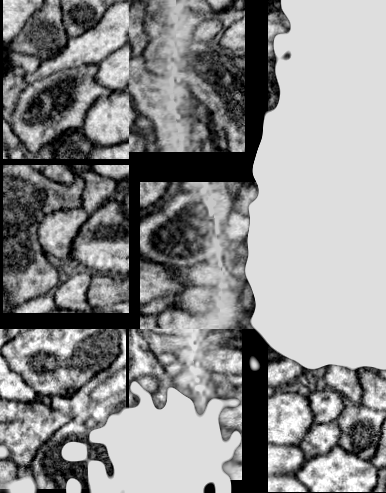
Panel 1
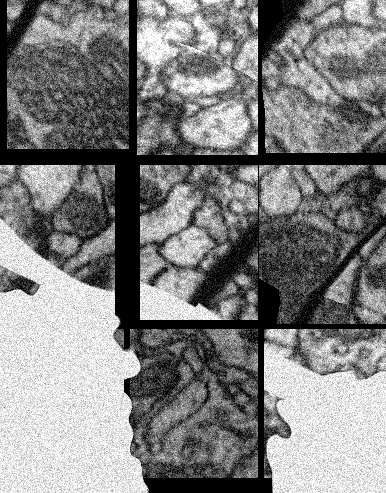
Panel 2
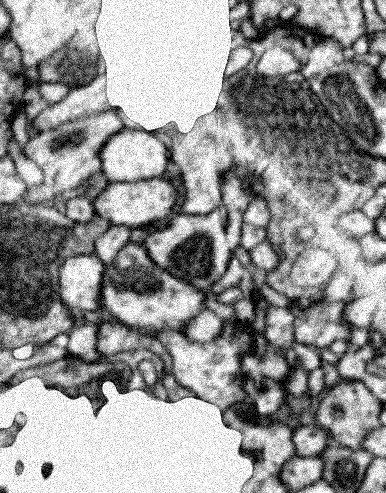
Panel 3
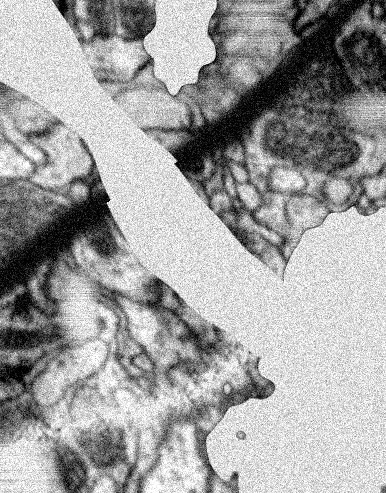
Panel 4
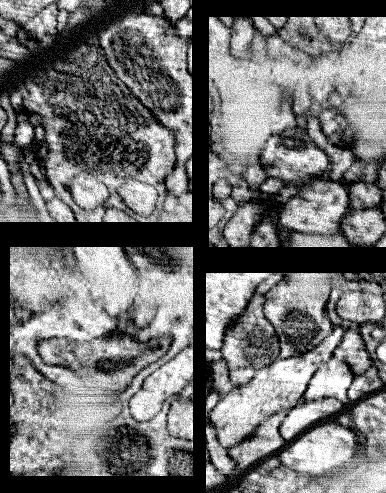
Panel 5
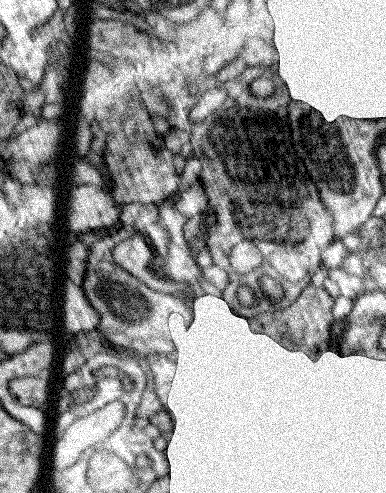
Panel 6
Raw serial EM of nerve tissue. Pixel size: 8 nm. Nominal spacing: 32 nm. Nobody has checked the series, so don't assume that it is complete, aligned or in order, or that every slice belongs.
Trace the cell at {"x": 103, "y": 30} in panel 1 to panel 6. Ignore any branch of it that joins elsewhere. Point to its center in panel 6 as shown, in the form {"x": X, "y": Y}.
{"x": 48, "y": 152}

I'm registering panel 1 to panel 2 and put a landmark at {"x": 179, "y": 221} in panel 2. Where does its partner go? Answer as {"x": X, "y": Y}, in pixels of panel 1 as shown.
{"x": 112, "y": 42}

